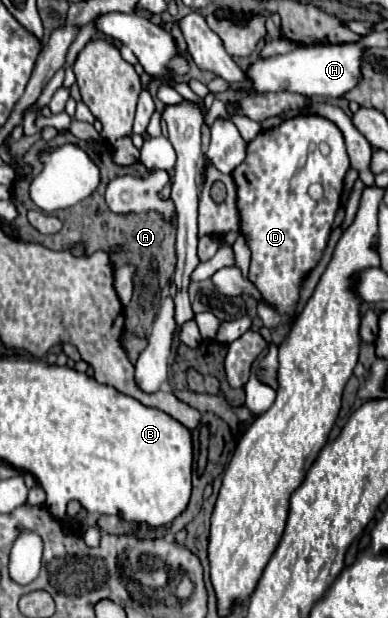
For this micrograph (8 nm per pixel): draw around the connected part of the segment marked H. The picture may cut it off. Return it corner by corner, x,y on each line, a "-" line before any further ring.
309,45
297,47
291,53
275,55
269,59
257,59
249,69
247,77
255,89
255,93
265,91
291,91
305,97
343,97
355,85
361,83
361,63
363,63
365,47
361,45

